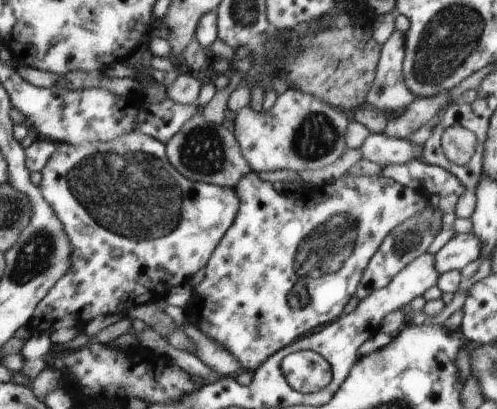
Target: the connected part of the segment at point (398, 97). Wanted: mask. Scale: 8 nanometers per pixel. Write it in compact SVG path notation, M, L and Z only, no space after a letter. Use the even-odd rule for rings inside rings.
M394 31L382 45L377 74L365 99L365 106L395 115L417 98L403 80L405 36Z

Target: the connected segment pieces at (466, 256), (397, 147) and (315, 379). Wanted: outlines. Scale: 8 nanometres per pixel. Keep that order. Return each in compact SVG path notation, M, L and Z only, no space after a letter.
M473 232L457 234L435 253L434 269L440 275L455 269L462 271L470 262L480 259L480 246Z
M370 133L358 148L361 158L379 164L402 165L418 159L423 146L416 146L407 139L389 138L382 133Z
M307 349L288 354L281 363L282 373L285 380L293 390L308 392L304 388L325 388L331 382L331 368L329 363L320 354Z

